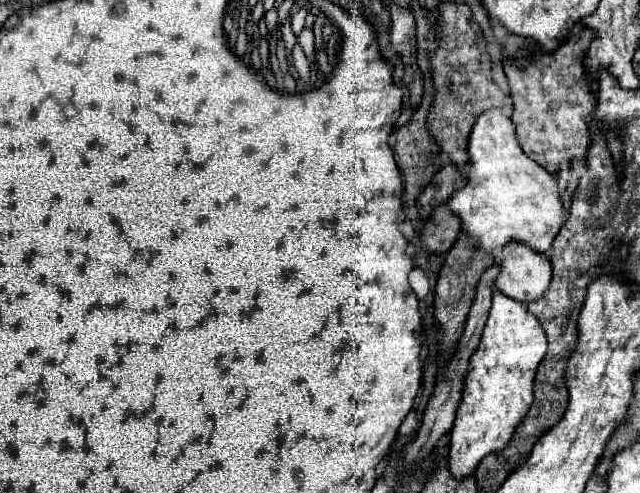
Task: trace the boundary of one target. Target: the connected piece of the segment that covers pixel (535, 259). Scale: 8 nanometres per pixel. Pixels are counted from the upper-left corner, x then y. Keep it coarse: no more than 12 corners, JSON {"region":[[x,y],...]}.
{"region":[[502,250],[496,288],[524,304],[550,286],[546,254]]}

